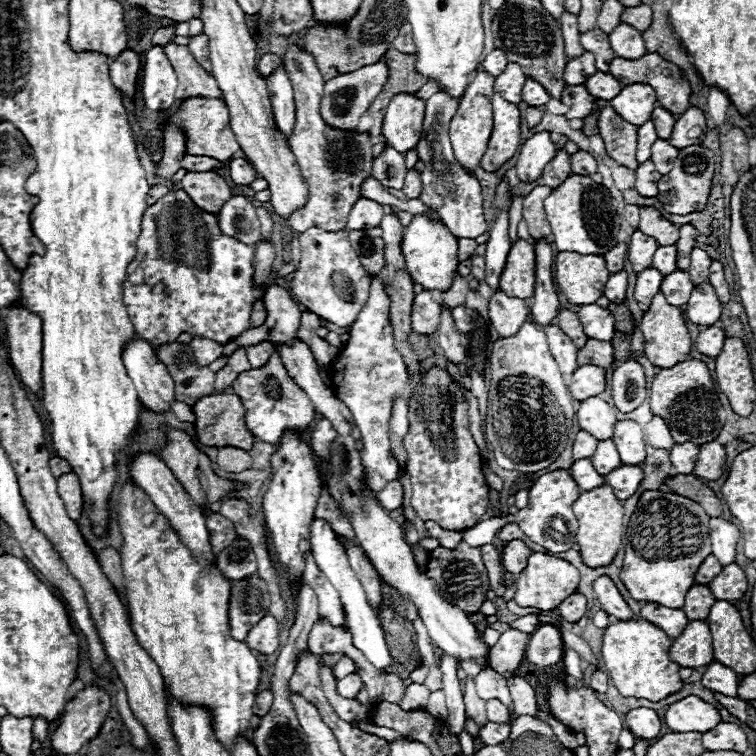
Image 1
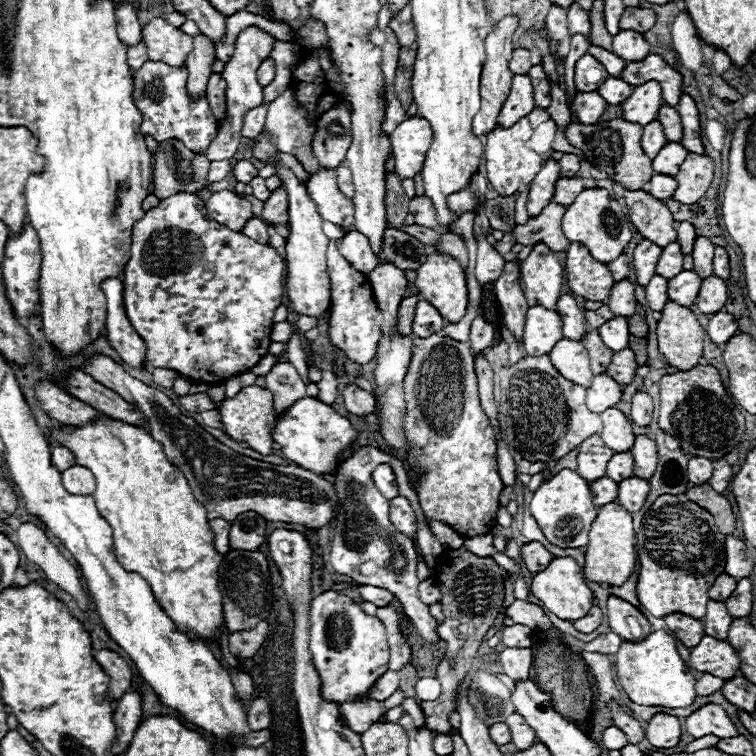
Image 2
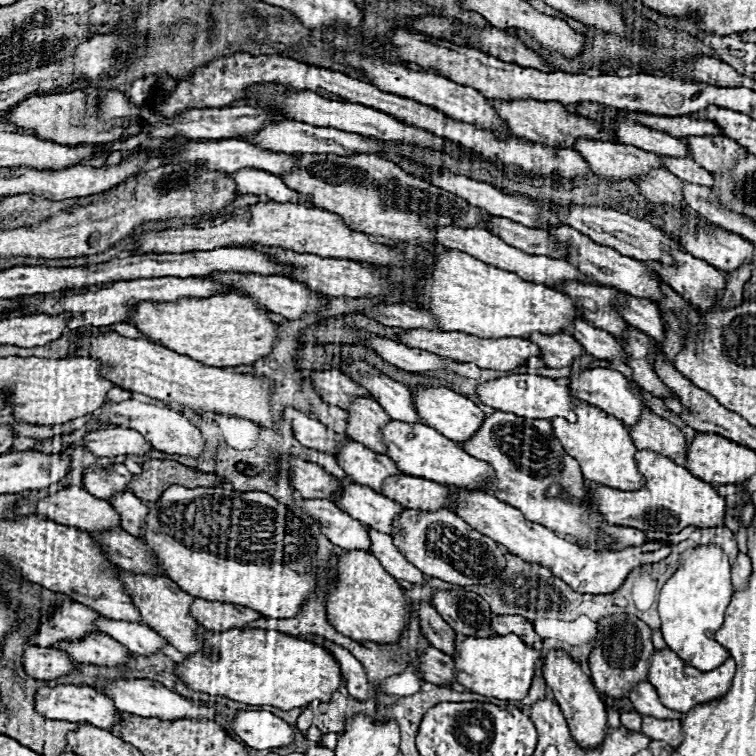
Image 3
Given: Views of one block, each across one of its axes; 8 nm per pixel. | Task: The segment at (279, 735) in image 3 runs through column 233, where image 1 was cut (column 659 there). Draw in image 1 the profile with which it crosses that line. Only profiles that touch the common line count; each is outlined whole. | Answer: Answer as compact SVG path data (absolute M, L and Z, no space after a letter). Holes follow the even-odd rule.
M634 708L630 712L626 712L624 716L624 726L638 738L644 740L652 740L660 734L660 718L656 714L656 710L650 708Z

